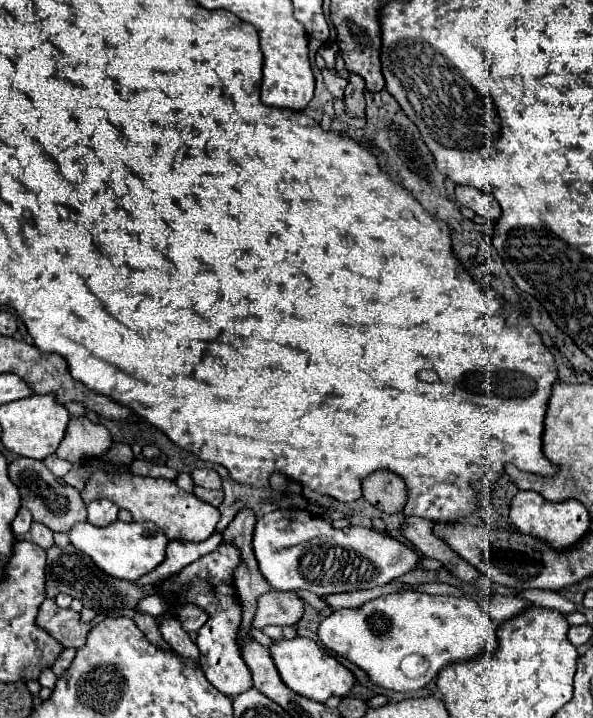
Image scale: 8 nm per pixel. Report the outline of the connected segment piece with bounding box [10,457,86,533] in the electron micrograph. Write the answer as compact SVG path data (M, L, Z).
M26 457L14 459L10 463L10 479L20 489L22 507L26 507L32 513L36 523L44 523L54 533L68 533L74 523L86 521L86 505L80 497L80 491L54 477L42 461L32 461Z

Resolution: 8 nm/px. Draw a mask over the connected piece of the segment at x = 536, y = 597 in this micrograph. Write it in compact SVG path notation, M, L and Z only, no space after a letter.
M528 589L518 593L516 597L524 599L535 606L548 607L570 614L577 611L575 604L556 592L550 590Z

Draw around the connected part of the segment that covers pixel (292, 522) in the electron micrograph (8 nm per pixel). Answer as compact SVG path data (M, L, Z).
M278 509L266 513L254 531L254 553L262 575L276 591L306 589L316 595L362 591L386 585L416 567L418 557L400 541L384 537L372 529L346 527L336 529L332 523L306 511Z

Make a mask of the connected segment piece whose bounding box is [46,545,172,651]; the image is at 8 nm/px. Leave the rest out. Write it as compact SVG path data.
M68 545L68 547L50 547L48 551L48 563L46 563L46 595L48 597L56 597L58 593L68 593L72 595L74 599L80 599L84 603L84 607L88 609L94 609L96 615L106 615L106 617L116 617L116 615L130 615L136 625L144 631L144 635L150 639L150 643L162 651L172 651L168 647L168 643L162 639L158 627L156 627L156 619L150 617L150 615L138 615L136 613L136 603L138 599L142 599L144 595L152 595L156 591L154 585L148 585L144 589L136 587L134 583L128 583L128 581L116 581L116 579L110 579L110 575L104 575L90 559L88 555L84 555L82 551L76 551L76 547Z

